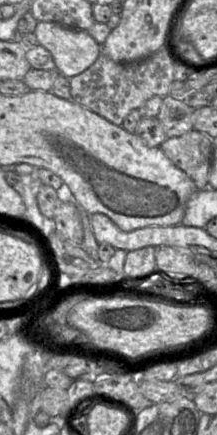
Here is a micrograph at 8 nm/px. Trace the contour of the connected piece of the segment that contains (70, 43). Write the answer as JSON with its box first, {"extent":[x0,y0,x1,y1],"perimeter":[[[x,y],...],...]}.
{"extent":[34,21,102,79],"perimeter":[[[38,21],[34,34],[38,43],[51,53],[56,70],[69,79],[89,68],[102,54],[102,45],[88,30]]]}

